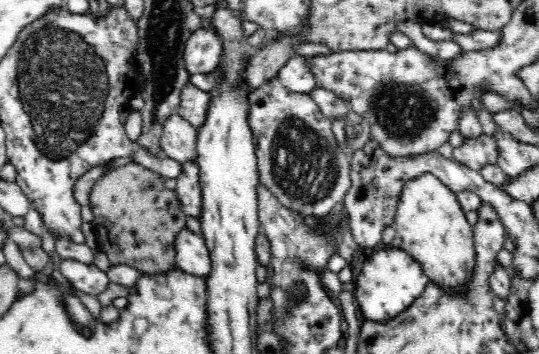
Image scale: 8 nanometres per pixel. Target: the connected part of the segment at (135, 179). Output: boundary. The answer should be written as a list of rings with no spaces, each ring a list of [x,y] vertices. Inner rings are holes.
[[[130,162],[129,164],[123,165],[122,167],[116,168],[115,170],[110,170],[109,172],[104,173],[104,176],[99,181],[96,181],[96,184],[93,186],[92,192],[90,193],[89,203],[89,206],[91,207],[94,214],[92,225],[101,232],[102,240],[100,251],[104,252],[107,255],[110,261],[110,265],[128,265],[141,272],[143,275],[166,272],[174,270],[177,267],[174,253],[174,237],[176,237],[176,233],[178,233],[180,229],[184,229],[184,227],[187,227],[187,215],[184,213],[184,211],[182,211],[180,202],[178,200],[178,197],[176,196],[175,191],[170,191],[170,189],[166,189],[166,187],[164,187],[163,180],[164,179],[156,174],[156,172],[144,168],[142,167],[142,165]]]

